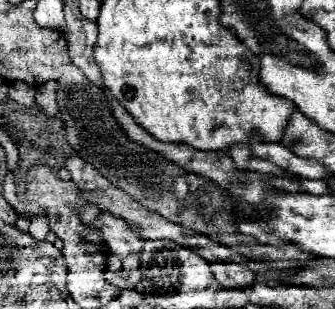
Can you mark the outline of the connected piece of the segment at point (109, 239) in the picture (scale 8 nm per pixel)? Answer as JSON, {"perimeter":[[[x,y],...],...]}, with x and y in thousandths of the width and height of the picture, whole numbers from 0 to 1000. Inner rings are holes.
{"perimeter":[[[299,693],[287,731],[299,731],[310,790],[322,796],[328,822],[352,828],[358,841],[388,822],[418,822],[430,777],[364,706],[346,706],[334,693]]]}

